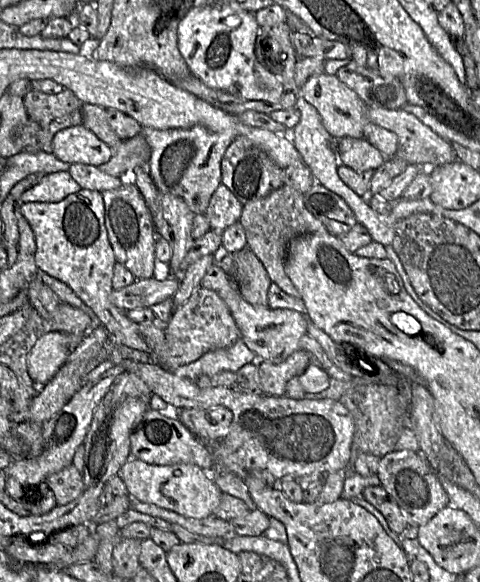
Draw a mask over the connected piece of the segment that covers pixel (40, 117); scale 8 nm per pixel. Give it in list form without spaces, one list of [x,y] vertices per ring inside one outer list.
[[[31,89],[23,103],[28,117],[39,125],[39,149],[46,153],[52,153],[52,140],[58,131],[83,123],[83,103],[69,89],[56,94]]]

